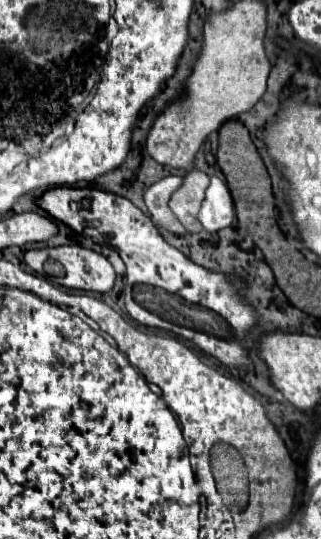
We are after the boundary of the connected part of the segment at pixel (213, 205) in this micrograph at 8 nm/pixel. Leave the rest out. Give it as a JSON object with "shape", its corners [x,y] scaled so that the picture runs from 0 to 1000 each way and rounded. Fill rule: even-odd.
{"shape":[[[673,328],[673,343],[648,343],[617,406],[642,429],[698,425],[729,410],[729,377],[704,340],[685,328]]]}

